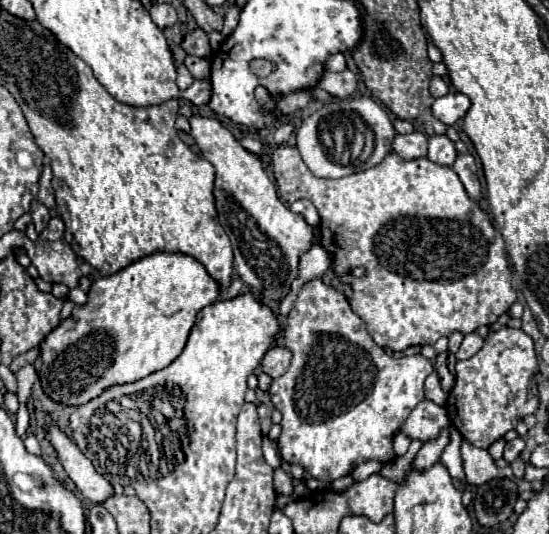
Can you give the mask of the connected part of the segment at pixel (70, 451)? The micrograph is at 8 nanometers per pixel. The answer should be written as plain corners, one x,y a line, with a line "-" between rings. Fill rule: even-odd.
50,423
46,427
48,441
54,447
60,463
64,465
68,477
74,481
78,491
92,503
104,503
110,497
114,497
114,487
96,473
94,465
84,457
84,453
70,441
66,433
60,431
56,423

